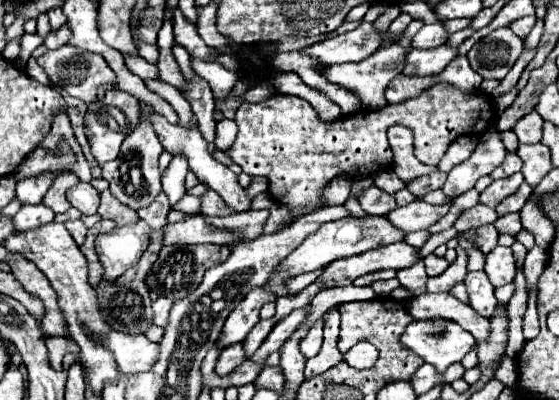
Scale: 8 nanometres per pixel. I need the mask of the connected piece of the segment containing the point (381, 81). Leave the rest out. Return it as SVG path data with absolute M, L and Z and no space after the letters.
M391 45L387 49L379 49L375 51L371 57L367 57L367 61L359 61L359 63L341 63L341 65L327 65L323 67L323 77L355 95L359 95L361 99L361 109L373 111L373 109L383 109L387 105L385 101L385 89L389 85L389 81L393 77L397 77L405 65L405 53L407 49L401 49L399 45Z

